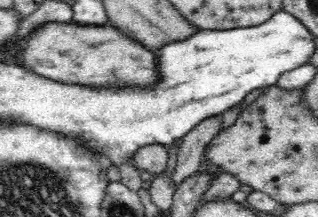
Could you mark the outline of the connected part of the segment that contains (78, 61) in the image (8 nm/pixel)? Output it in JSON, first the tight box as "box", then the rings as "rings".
{"box":[19,23,163,88],"rings":[[[49,23],[37,33],[21,43],[23,55],[19,55],[20,61],[28,69],[33,69],[43,77],[63,81],[63,83],[83,83],[89,87],[127,87],[127,88],[152,88],[163,81],[159,72],[156,54],[142,47],[139,43],[128,38],[125,34],[112,25],[105,27],[82,27],[75,23]]]}

